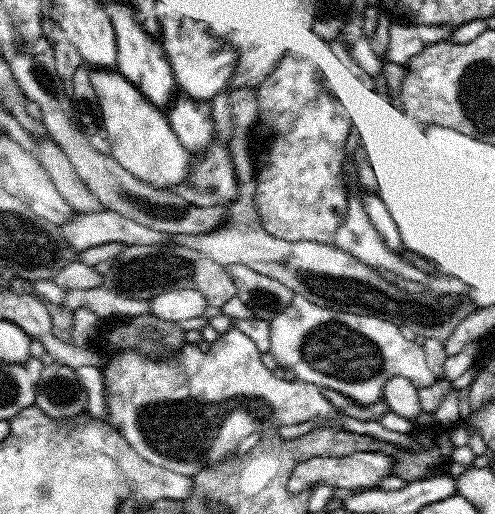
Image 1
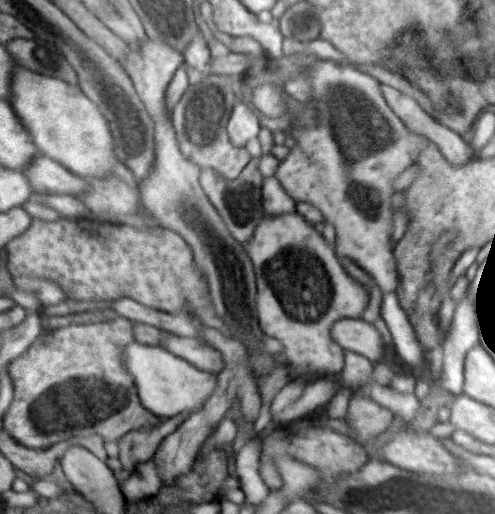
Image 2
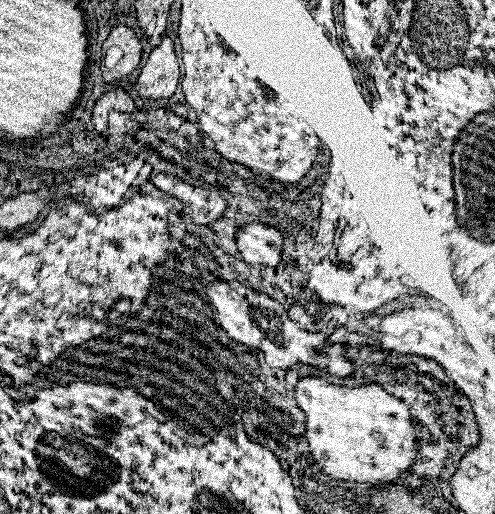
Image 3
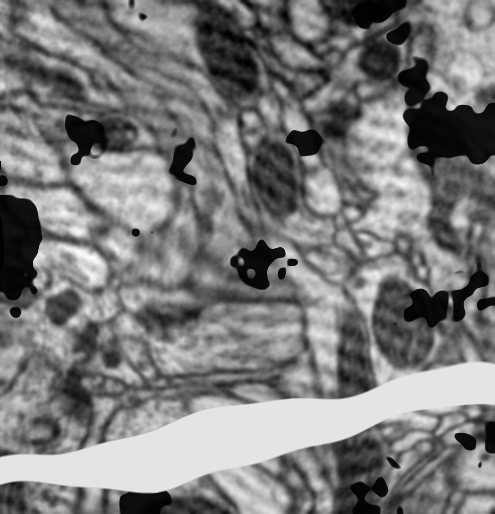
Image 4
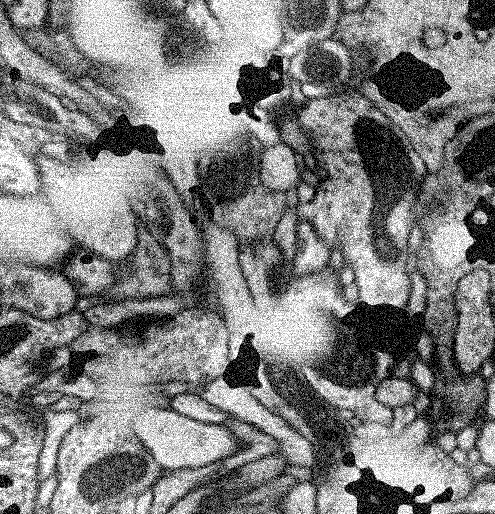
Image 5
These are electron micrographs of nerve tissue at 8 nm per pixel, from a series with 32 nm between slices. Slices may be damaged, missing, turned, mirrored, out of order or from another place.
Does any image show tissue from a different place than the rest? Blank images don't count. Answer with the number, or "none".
3

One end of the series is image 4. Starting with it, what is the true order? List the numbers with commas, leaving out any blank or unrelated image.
4, 5, 1, 2

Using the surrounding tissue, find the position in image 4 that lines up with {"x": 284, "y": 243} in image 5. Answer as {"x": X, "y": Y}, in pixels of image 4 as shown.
{"x": 347, "y": 244}

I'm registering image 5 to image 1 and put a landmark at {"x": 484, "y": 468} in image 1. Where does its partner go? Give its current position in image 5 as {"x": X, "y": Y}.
{"x": 482, "y": 457}

